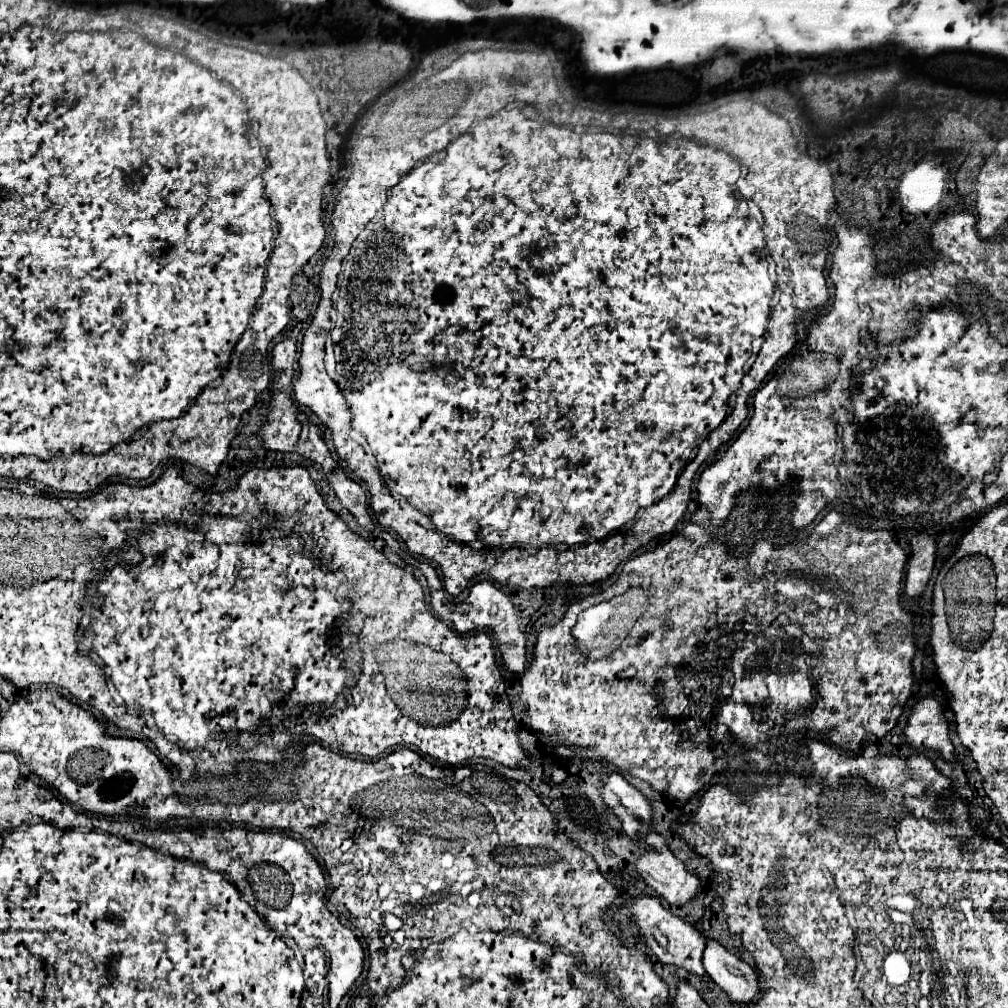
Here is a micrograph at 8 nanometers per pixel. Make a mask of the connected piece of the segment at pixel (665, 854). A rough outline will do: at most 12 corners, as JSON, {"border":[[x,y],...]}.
{"border":[[649,832],[635,868],[667,904],[685,906],[701,880]]}

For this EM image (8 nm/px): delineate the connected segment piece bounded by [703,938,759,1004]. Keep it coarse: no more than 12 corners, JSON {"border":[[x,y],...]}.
{"border":[[707,940],[703,964],[733,1002],[759,994],[757,972]]}

